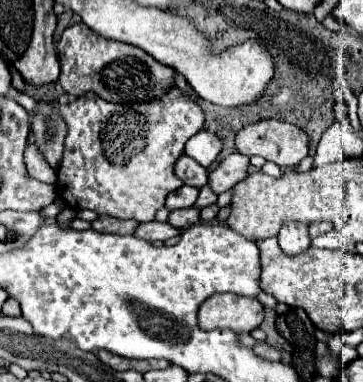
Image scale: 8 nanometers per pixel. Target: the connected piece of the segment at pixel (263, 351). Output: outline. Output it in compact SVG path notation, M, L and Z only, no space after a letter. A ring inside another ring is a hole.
M259 342L253 346L253 350L261 356L261 358L267 358L267 360L281 360L281 352L275 348L275 346L269 346L267 342Z

